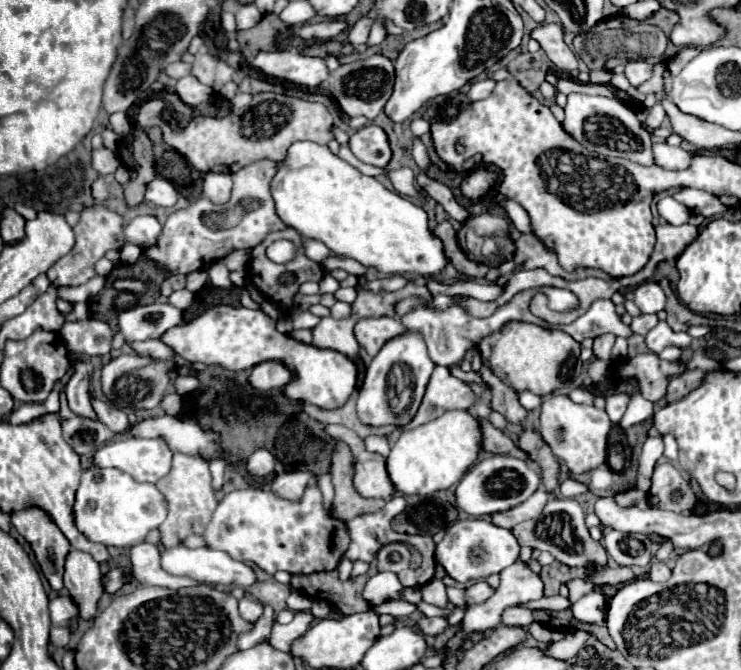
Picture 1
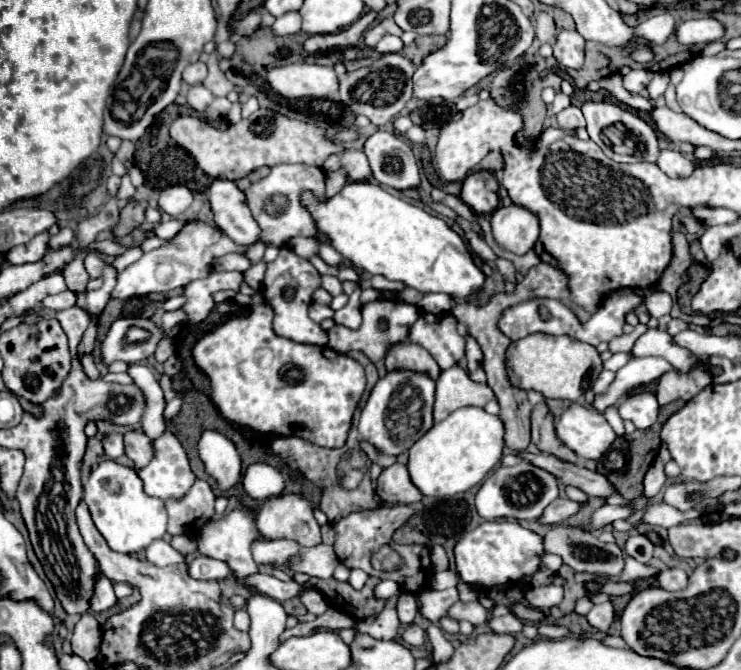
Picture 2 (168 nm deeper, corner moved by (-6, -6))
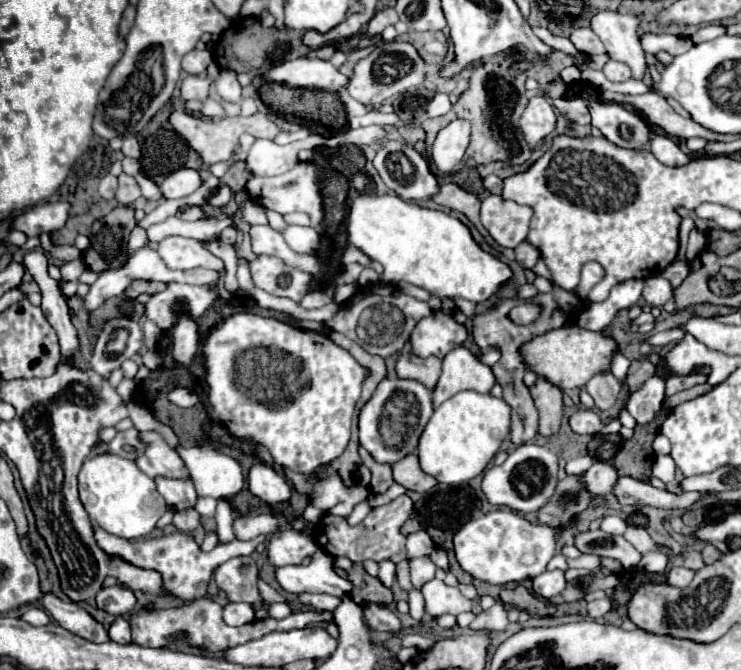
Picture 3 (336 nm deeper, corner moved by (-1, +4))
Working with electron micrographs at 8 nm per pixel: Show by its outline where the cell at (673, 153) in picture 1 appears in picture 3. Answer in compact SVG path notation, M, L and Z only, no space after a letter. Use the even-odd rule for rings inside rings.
M655 135L655 137L651 139L651 151L653 151L653 155L655 155L663 165L667 165L667 167L687 165L687 163L691 161L691 157L689 157L687 153L683 153L681 147L679 147L673 139L669 139L669 137L665 137L665 135Z

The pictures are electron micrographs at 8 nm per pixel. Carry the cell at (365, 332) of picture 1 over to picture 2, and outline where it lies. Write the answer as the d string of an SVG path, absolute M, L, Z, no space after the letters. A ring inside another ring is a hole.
M408 339L388 347L386 357L384 357L384 365L388 371L392 371L392 369L422 371L422 373L428 373L432 379L438 379L438 373L440 373L440 367L432 359L432 355L424 347L410 343Z

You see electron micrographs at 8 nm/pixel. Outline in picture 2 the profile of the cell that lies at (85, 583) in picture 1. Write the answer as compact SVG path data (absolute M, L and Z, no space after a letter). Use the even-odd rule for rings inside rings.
M98 571L96 583L94 583L94 595L90 599L90 611L108 611L112 605L116 605L116 595L114 595L112 583Z

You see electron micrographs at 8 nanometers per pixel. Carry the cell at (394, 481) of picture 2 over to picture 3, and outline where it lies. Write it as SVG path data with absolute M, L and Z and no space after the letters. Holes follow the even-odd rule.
M415 453L407 455L405 459L401 459L393 465L393 479L399 485L403 485L405 489L419 491L419 493L427 493L429 489L433 489L437 485L435 477L423 473L423 469L419 467L419 457Z

